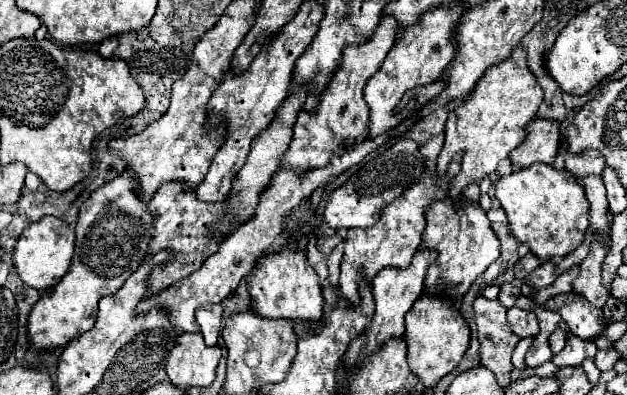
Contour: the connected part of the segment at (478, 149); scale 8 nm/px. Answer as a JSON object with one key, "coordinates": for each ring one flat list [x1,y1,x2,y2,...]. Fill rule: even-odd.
{"coordinates":[[516,47,506,63,494,65,482,75,476,89,450,113,446,121,446,143,438,155,438,175,446,173,454,153,464,153,460,173,450,181,448,195,452,199,458,199,466,185,496,173,498,163,506,159,510,151,518,147,518,143,522,143,526,123,536,117,542,99,542,87,538,85,534,73,528,69,526,49,522,47]]}

